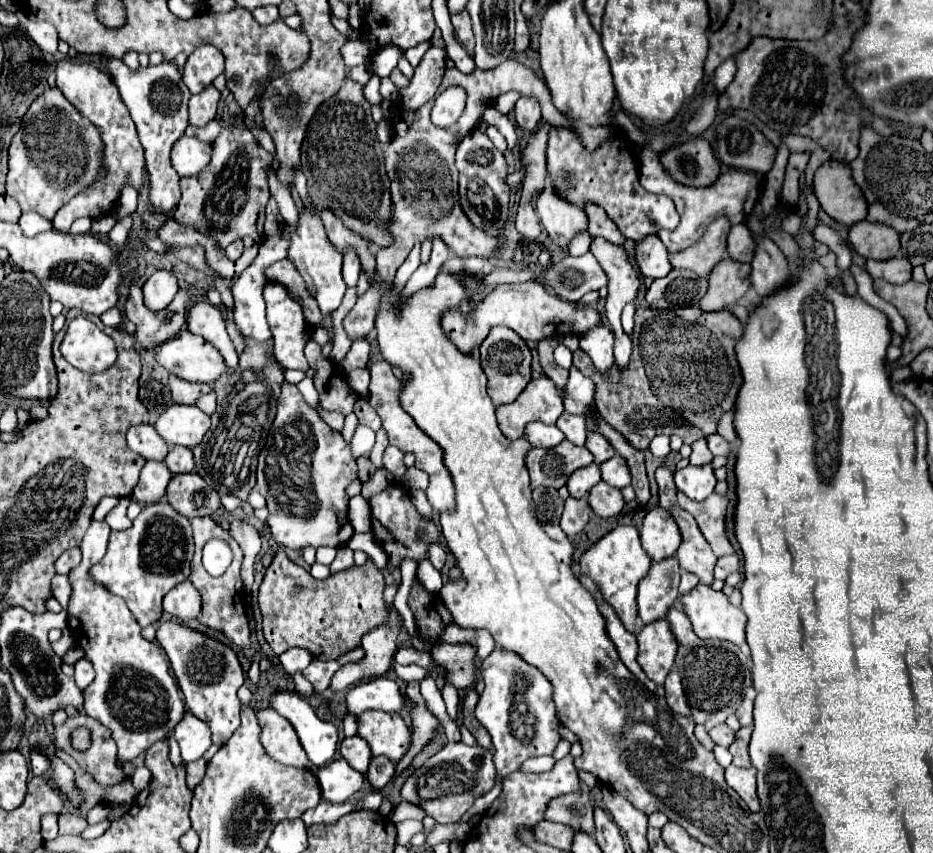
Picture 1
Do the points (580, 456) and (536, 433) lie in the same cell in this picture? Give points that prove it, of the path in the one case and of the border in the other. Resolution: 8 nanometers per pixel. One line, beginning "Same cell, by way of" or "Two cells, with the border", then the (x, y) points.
Two cells, with the border (531, 448), (552, 448), (556, 447), (556, 445), (559, 445), (560, 443), (562, 443), (562, 441), (565, 440)

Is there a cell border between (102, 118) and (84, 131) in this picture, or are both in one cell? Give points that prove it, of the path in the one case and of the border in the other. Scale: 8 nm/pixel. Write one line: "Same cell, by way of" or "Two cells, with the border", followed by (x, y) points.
Two cells, with the border (62, 208), (72, 197), (81, 193), (90, 183), (101, 177), (103, 143), (96, 126), (92, 125), (86, 117), (82, 117), (78, 109), (56, 87)

